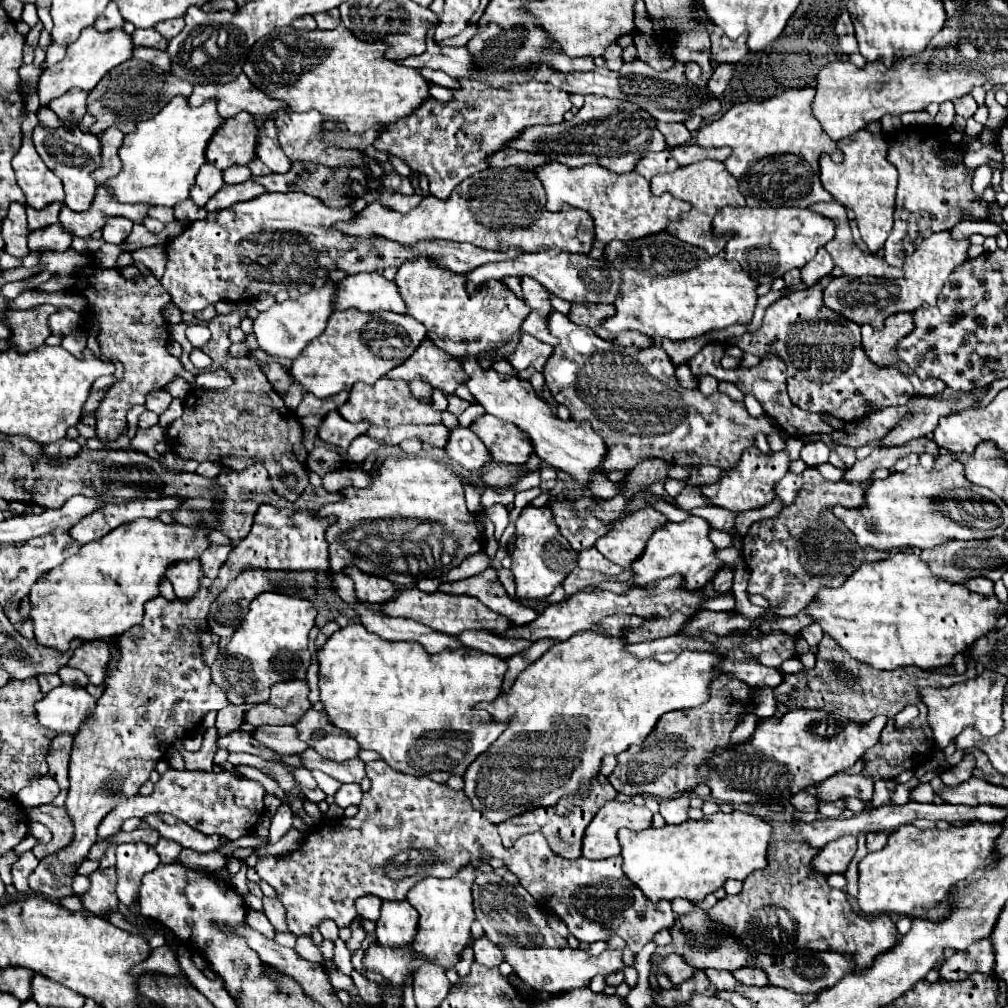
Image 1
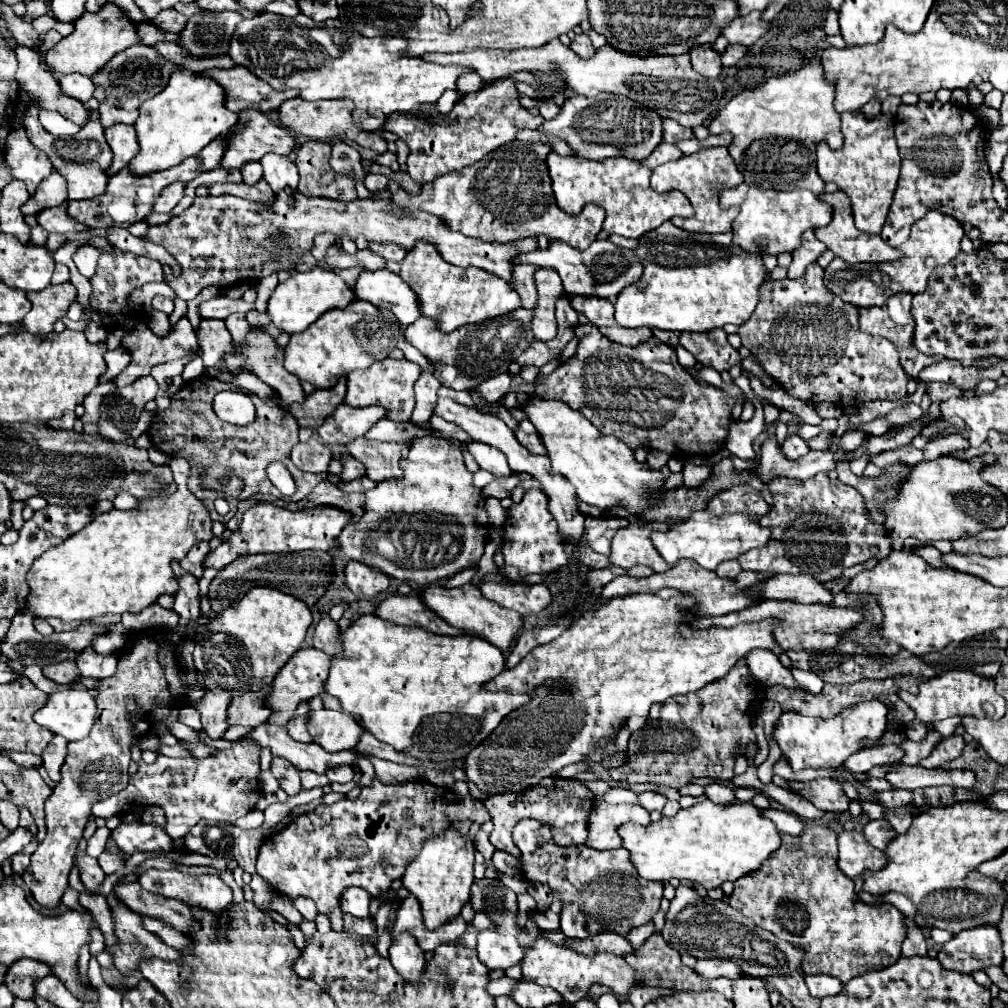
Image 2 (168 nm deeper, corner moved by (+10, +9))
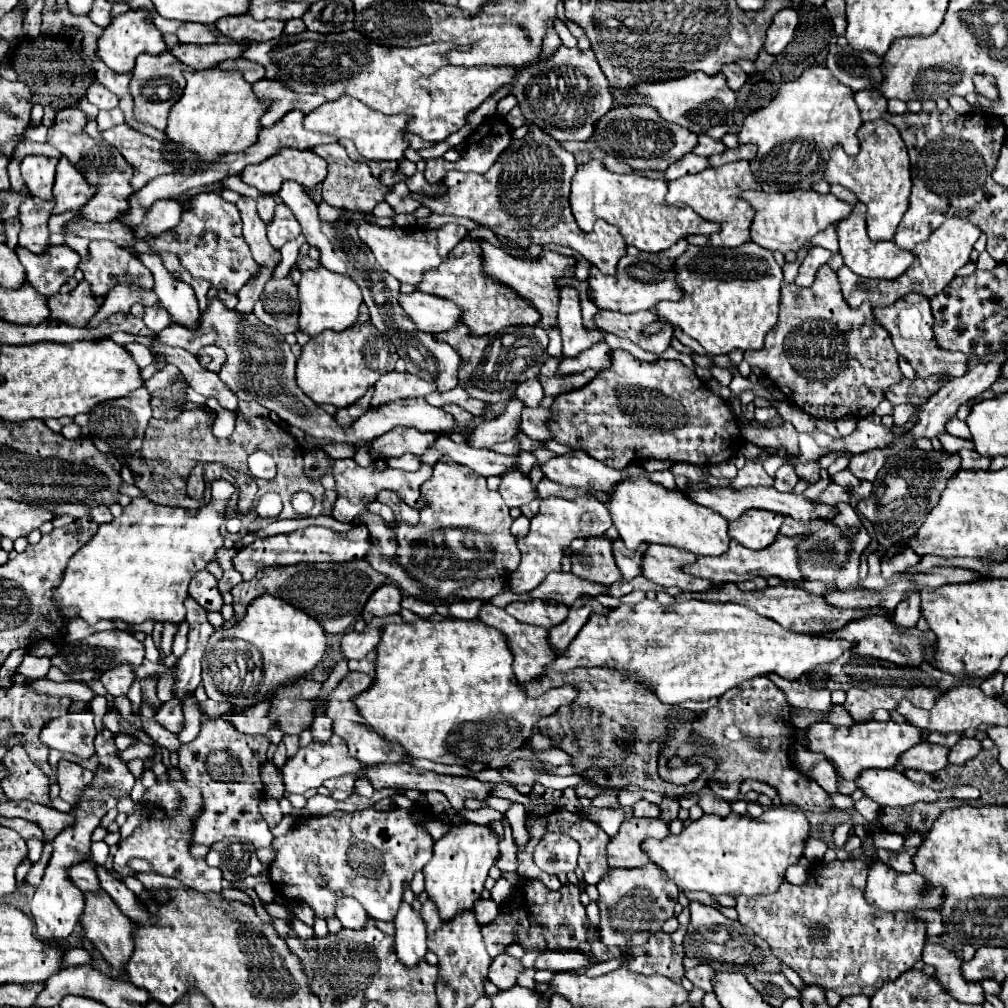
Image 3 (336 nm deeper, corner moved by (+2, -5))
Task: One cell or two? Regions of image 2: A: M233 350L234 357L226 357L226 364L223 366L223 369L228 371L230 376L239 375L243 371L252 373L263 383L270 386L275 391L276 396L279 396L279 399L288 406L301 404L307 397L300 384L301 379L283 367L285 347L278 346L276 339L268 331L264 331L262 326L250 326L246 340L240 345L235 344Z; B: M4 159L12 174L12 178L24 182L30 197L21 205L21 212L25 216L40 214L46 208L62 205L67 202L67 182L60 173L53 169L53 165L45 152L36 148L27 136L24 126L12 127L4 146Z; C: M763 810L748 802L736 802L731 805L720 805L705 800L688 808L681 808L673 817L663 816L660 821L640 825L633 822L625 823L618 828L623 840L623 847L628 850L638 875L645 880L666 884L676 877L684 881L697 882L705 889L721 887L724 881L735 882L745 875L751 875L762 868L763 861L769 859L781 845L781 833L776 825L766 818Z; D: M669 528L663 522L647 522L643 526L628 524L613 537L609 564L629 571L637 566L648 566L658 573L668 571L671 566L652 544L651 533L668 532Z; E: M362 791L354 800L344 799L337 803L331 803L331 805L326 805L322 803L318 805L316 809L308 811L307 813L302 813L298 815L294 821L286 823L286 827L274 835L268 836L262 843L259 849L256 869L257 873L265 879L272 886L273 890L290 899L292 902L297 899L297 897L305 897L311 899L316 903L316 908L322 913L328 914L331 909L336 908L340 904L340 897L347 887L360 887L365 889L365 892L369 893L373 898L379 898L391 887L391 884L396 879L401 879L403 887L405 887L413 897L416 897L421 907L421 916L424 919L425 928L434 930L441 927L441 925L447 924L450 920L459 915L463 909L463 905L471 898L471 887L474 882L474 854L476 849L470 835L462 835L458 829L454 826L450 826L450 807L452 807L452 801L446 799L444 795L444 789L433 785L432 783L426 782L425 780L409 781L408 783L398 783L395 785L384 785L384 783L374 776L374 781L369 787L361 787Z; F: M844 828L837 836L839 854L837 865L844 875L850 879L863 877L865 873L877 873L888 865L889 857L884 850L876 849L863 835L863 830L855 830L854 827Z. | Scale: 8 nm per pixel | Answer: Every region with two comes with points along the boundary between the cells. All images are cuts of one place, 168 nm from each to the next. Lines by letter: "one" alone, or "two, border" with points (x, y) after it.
A: one
B: two, border (54, 170), (37, 185), (31, 196)
C: one
D: one
E: two, border (449, 827), (435, 835), (430, 835), (423, 842), (419, 853), (407, 865), (401, 878)
F: one

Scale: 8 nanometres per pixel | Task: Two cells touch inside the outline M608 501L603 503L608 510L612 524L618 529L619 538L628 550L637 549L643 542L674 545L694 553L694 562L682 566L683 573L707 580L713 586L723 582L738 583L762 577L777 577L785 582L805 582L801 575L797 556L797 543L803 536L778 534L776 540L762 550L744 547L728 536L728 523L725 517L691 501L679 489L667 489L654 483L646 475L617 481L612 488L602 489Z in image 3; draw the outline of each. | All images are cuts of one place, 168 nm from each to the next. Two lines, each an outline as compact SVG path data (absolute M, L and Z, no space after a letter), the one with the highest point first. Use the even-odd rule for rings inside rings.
M646 475L617 481L612 488L602 489L608 501L603 503L612 524L618 529L619 538L628 550L637 549L643 542L674 545L695 556L723 555L729 547L728 523L725 517L691 501L679 489L667 489L654 483Z
M778 534L776 540L762 550L753 550L744 547L736 540L731 539L729 547L723 555L718 556L696 556L694 562L682 566L683 573L693 577L700 577L707 580L713 586L718 586L723 582L738 583L747 580L755 580L762 577L768 580L769 577L777 577L785 582L794 584L795 582L805 582L805 577L801 575L797 556L797 543L803 536L787 536Z

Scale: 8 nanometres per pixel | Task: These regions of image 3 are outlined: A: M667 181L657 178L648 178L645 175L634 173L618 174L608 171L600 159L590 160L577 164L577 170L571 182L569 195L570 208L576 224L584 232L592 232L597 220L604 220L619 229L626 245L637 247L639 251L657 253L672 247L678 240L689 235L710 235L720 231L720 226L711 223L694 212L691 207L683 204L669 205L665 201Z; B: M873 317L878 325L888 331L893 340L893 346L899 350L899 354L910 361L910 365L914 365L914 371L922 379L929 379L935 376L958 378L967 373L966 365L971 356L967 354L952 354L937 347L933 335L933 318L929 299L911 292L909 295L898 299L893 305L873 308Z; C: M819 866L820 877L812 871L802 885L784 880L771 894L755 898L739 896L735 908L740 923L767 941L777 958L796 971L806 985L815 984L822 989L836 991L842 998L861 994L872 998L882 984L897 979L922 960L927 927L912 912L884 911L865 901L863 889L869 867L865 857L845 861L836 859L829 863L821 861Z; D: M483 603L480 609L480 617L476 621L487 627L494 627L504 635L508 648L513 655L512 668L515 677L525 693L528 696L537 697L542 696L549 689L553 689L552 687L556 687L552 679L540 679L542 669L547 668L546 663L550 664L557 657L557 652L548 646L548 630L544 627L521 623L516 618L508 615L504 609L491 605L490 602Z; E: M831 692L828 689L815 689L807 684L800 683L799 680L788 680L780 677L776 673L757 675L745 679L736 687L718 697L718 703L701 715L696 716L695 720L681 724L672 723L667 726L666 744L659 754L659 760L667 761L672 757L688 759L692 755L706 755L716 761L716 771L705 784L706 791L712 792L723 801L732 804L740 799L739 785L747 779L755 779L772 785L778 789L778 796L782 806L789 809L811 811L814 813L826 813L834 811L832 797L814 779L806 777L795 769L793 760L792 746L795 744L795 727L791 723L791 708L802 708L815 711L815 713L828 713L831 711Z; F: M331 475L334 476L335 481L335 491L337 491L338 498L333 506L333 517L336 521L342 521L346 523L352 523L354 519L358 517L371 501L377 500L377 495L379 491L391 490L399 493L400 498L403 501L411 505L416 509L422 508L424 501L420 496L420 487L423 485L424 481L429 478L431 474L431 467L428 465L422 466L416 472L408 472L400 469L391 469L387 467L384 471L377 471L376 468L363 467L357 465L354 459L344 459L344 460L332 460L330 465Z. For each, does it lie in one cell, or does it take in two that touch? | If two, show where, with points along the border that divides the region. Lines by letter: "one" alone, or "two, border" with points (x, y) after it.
A: one
B: one
C: one
D: one
E: two, border (768, 676), (767, 678), (783, 694), (791, 707)
F: one

